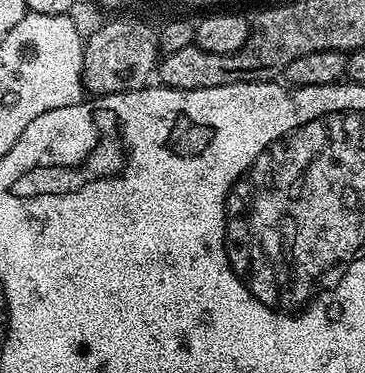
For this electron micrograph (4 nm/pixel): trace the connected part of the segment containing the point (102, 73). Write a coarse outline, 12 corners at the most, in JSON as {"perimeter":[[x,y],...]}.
{"perimeter":[[120,16],[84,43],[89,95],[149,85],[158,34]]}

